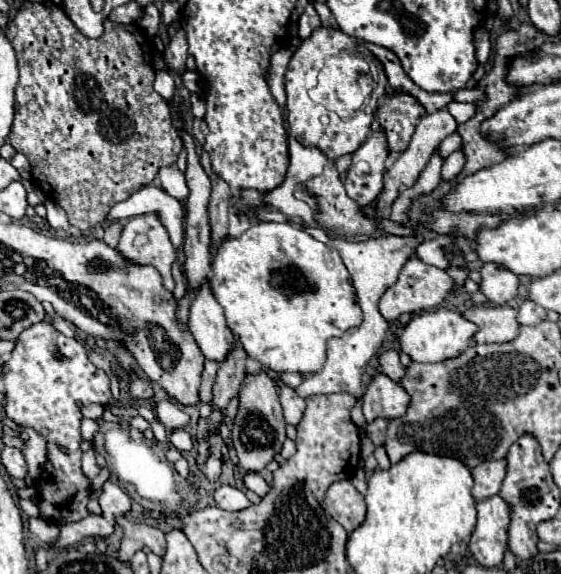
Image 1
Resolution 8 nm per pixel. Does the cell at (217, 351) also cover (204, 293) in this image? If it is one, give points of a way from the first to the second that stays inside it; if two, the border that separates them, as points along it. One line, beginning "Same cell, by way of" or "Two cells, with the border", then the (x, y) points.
Same cell, by way of (220, 329)

